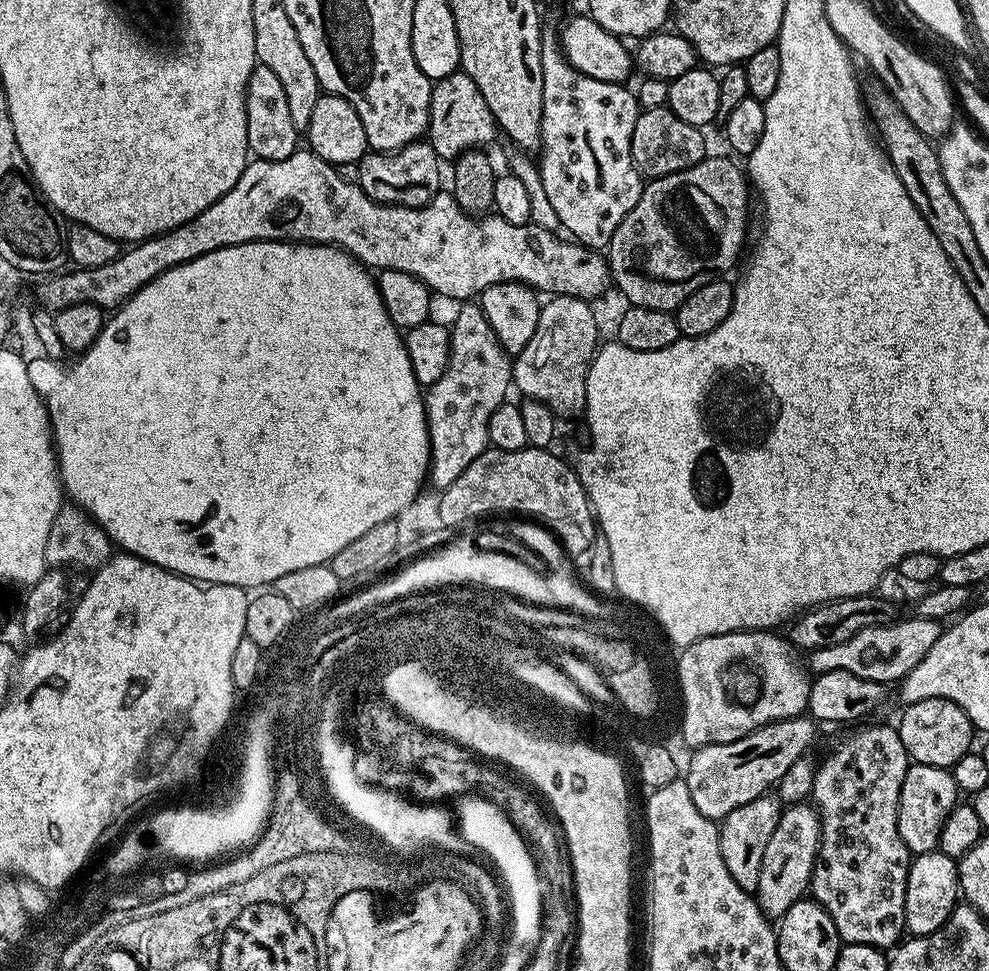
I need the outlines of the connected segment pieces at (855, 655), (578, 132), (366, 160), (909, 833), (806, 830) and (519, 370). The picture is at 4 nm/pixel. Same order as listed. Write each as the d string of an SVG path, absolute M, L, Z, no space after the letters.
M915 614L909 620L893 619L891 623L871 625L862 629L854 638L846 638L846 642L838 642L838 646L813 648L807 653L806 664L813 673L830 670L846 670L850 674L858 674L858 678L866 678L870 682L878 682L885 686L895 685L904 679L926 654L930 654L930 646L938 642L942 631L939 620L922 618Z
M545 27L540 34L542 42L542 134L538 167L542 186L546 186L546 198L554 206L560 219L560 227L571 239L588 248L607 249L618 222L634 210L634 202L642 194L645 181L636 169L630 154L630 138L634 134L634 122L642 111L636 103L636 93L624 84L602 82L582 74L564 58L557 29Z
M408 144L397 152L373 152L360 159L358 183L370 199L380 204L397 204L407 208L424 208L441 191L440 167L442 161L431 144Z
M913 763L908 776L902 778L902 794L898 794L898 834L902 834L902 842L906 842L908 851L916 856L937 851L940 831L944 829L949 814L956 810L957 803L958 789L949 769Z
M808 802L787 805L778 818L778 826L774 826L774 834L770 834L766 854L762 854L762 871L758 873L758 886L754 890L765 916L784 916L794 902L805 899L819 852L820 813Z
M557 296L545 299L540 305L538 326L534 326L534 338L526 342L520 352L515 353L512 362L512 383L521 397L537 400L546 405L561 421L572 420L584 416L586 406L586 378L596 357L596 349L601 343L600 328L596 325L596 312L587 300L579 300L573 296Z

